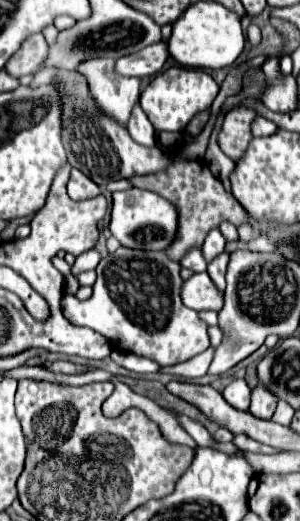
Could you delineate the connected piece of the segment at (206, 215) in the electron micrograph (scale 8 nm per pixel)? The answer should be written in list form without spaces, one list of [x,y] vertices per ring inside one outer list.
[[[200,160],[174,162],[172,166],[168,166],[168,170],[162,170],[160,174],[148,174],[148,176],[130,178],[130,180],[132,180],[134,186],[152,190],[152,192],[160,194],[162,198],[174,202],[176,208],[180,210],[178,240],[166,250],[166,254],[172,254],[172,258],[176,258],[176,260],[180,260],[192,246],[200,246],[204,242],[206,234],[212,228],[216,228],[222,220],[228,220],[234,226],[240,226],[240,224],[248,222],[246,210],[236,202],[236,198],[232,194],[228,194],[224,190],[222,182],[216,176],[212,176],[206,162],[200,162]]]

